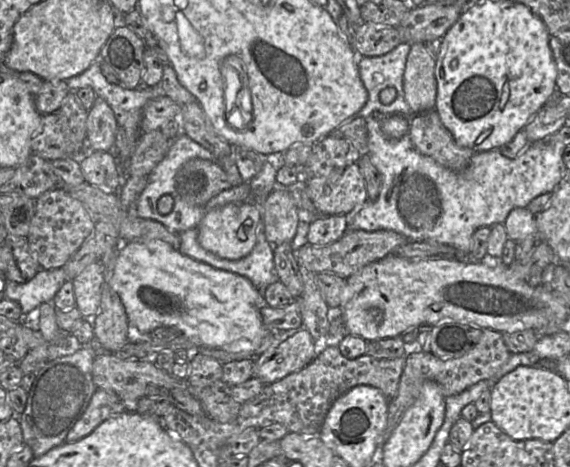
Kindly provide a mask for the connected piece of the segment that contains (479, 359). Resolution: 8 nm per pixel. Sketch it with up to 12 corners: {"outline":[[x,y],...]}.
{"outline":[[482,329],[465,355],[441,359],[407,351],[389,399],[379,447],[389,439],[425,380],[453,396],[492,378],[507,362],[504,336]]}

